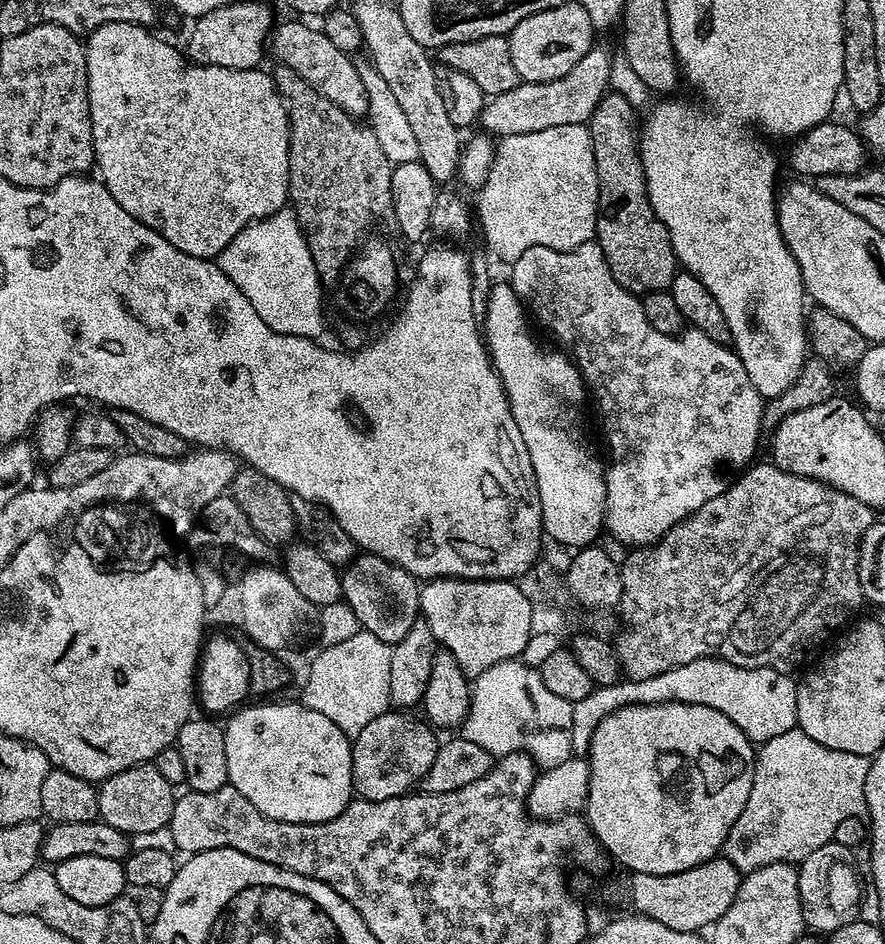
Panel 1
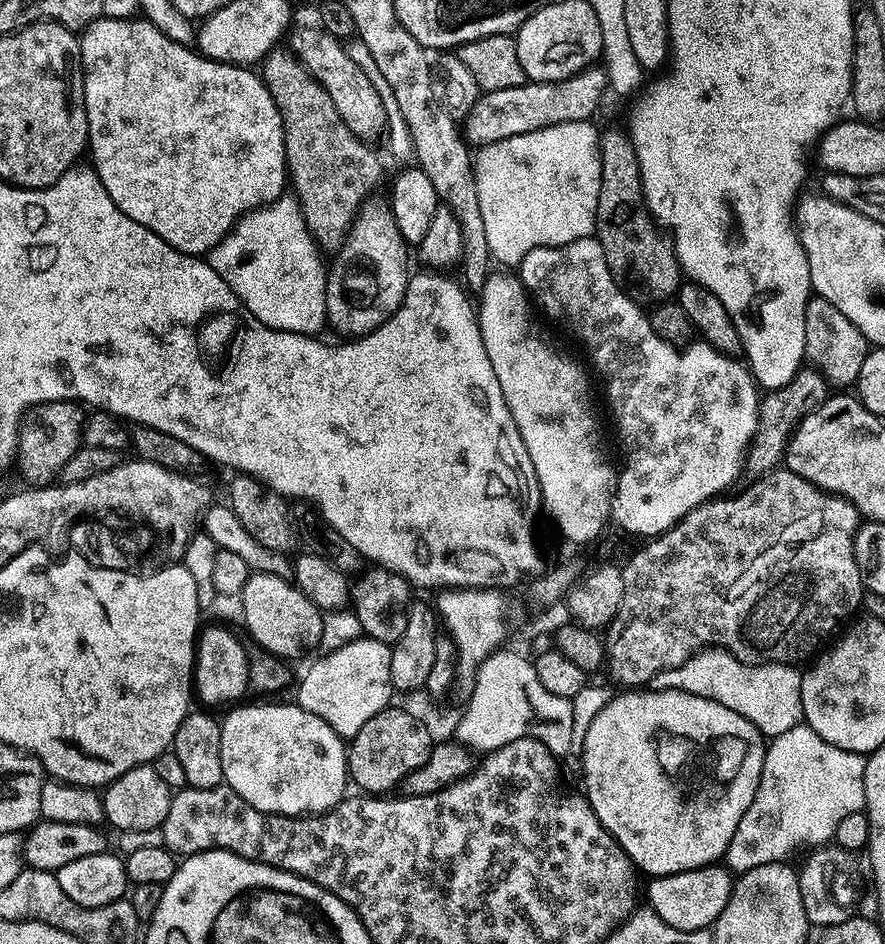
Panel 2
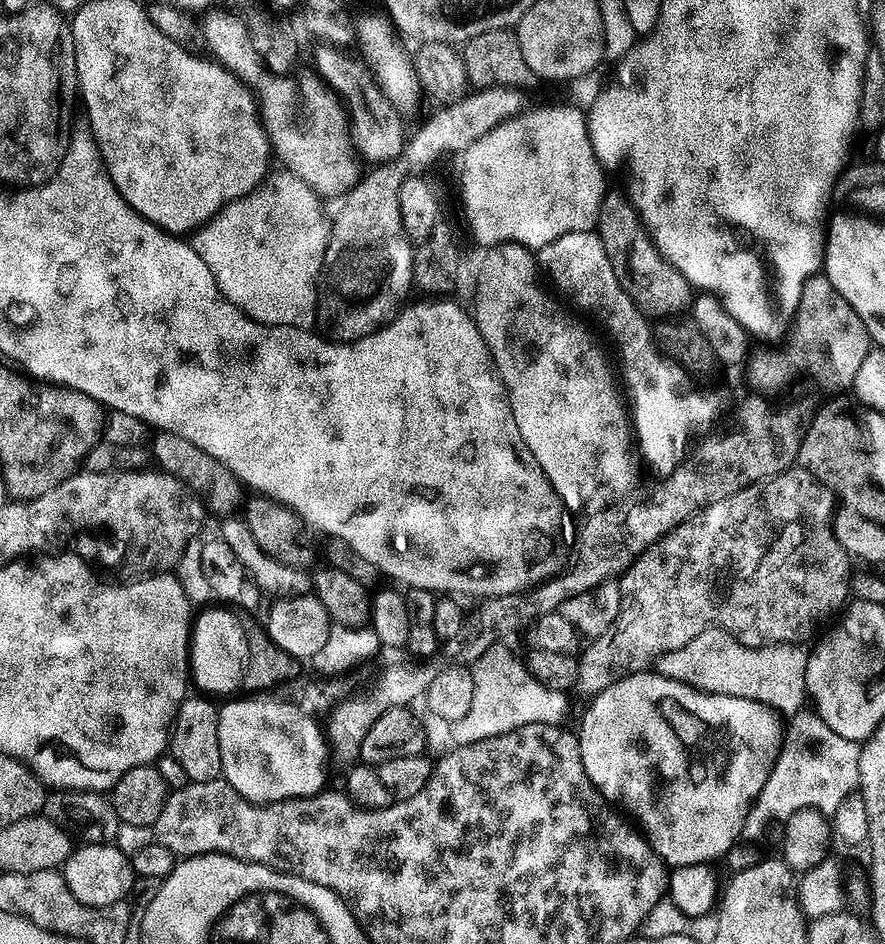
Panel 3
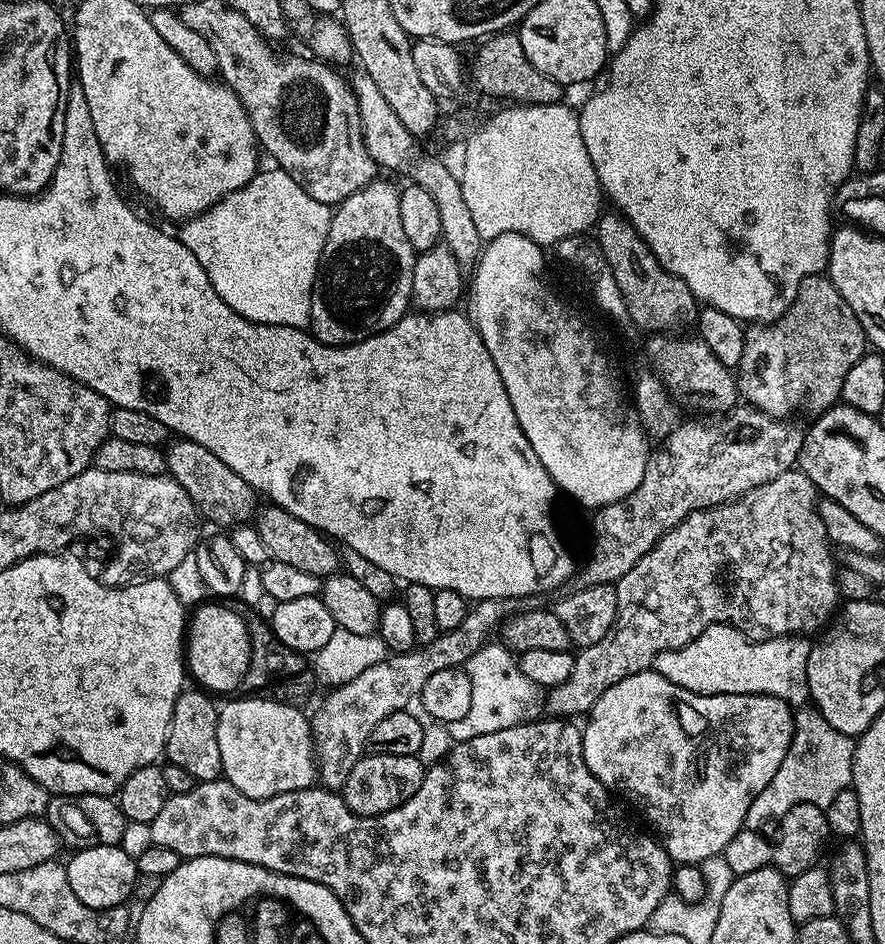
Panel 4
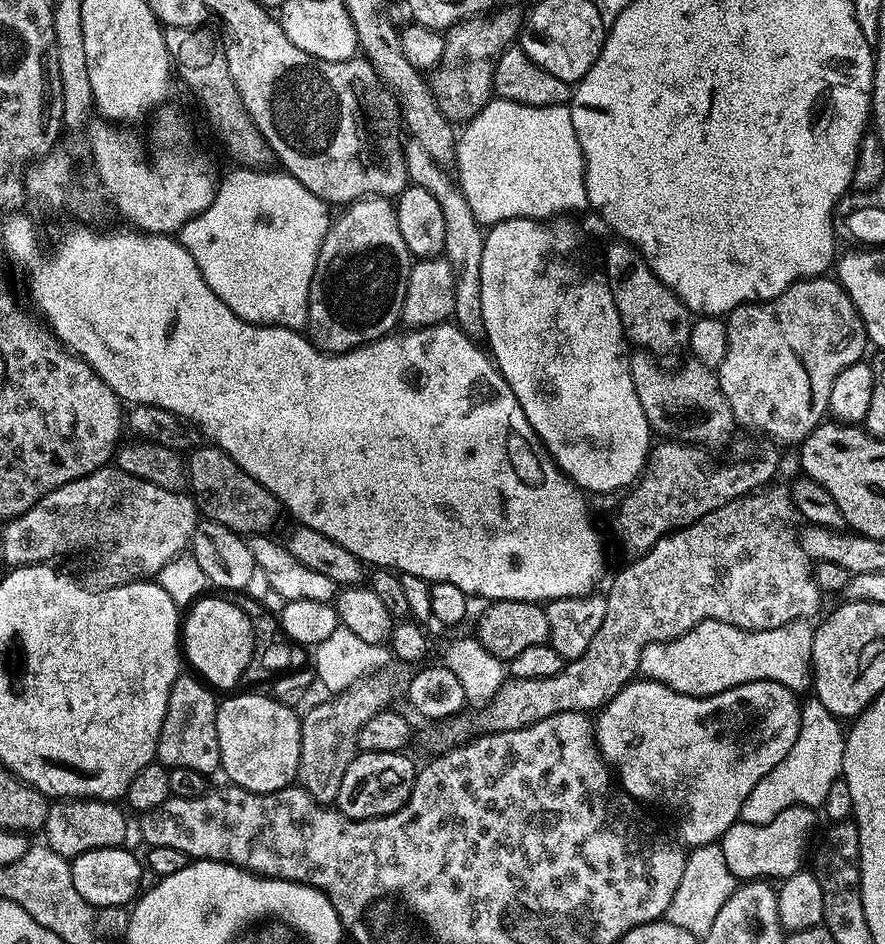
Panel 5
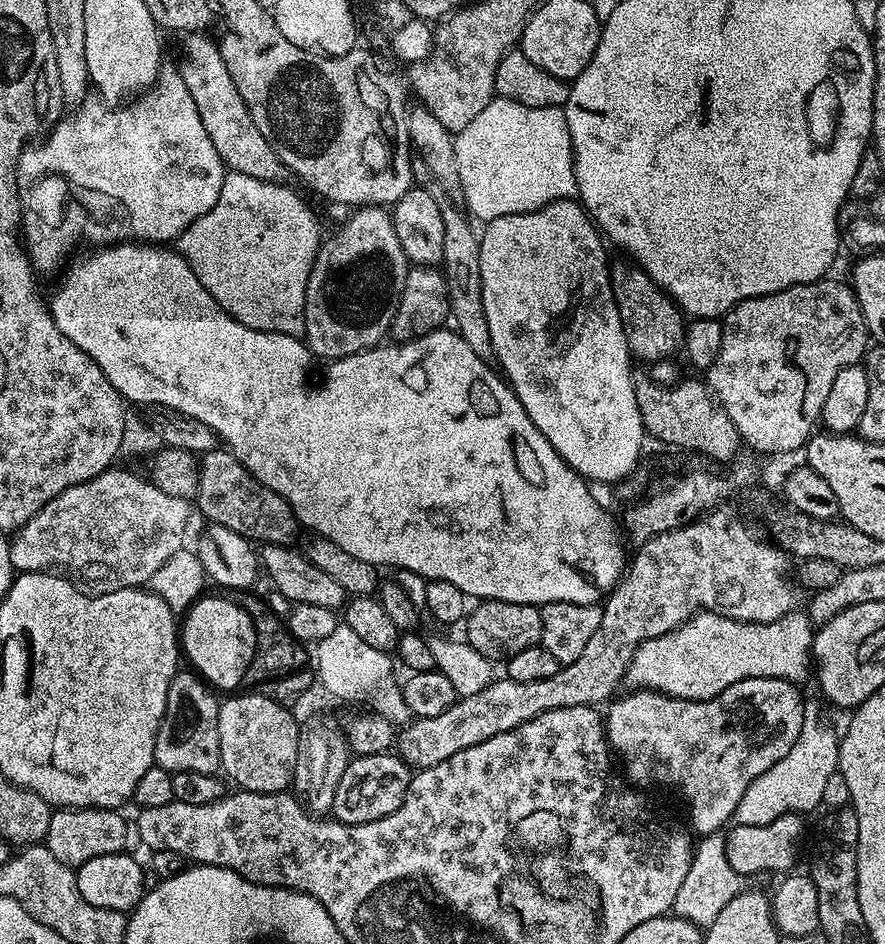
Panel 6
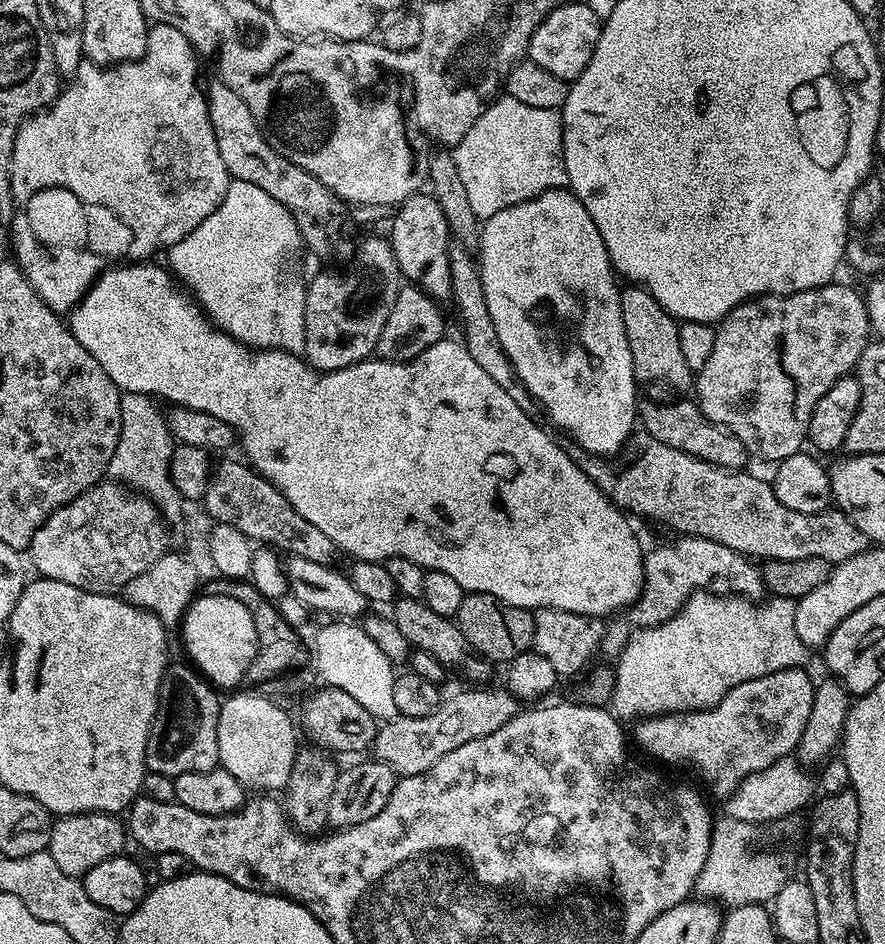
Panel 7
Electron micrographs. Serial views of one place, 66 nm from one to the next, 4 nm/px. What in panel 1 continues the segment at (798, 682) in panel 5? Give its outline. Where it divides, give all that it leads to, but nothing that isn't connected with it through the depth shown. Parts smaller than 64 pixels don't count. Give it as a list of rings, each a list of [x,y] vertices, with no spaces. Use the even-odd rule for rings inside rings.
[[[703,656],[654,678],[639,681],[638,700],[642,704],[664,704],[667,700],[677,700],[710,706],[726,714],[750,740],[763,742],[797,727],[798,684],[790,677],[788,672],[779,672],[776,668],[743,668],[714,656]]]

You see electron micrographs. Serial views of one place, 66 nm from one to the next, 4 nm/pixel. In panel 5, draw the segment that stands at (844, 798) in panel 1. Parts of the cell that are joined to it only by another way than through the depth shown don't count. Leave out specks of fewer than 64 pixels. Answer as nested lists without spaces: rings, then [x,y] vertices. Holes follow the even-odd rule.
[[[809,698],[800,708],[800,729],[796,732],[796,741],[787,745],[784,757],[774,766],[774,770],[763,773],[760,788],[772,801],[769,813],[775,814],[782,807],[781,802],[823,802],[830,794],[830,786],[841,779],[844,770],[845,729],[840,729],[841,721],[822,702]]]

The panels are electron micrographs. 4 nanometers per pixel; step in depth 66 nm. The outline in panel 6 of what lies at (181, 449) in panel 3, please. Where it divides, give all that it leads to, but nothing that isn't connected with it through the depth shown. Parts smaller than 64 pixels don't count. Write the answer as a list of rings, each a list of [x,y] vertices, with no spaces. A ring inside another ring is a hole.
[[[217,446],[213,452],[205,452],[199,457],[198,494],[194,504],[200,507],[208,524],[226,526],[234,534],[242,534],[247,540],[266,544],[291,545],[292,539],[302,532],[302,525],[292,513],[292,507],[274,490],[270,490],[258,478],[254,478],[234,458],[234,454]]]

